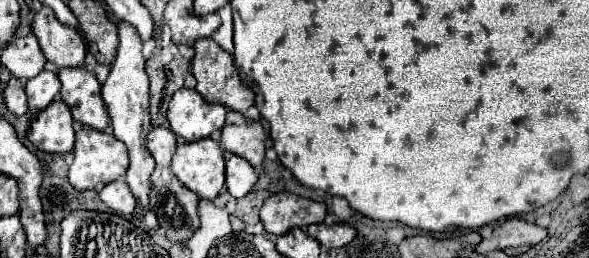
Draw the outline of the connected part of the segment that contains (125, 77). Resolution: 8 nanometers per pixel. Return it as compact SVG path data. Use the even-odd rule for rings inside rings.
M112 17L112 21L118 27L120 45L118 45L118 55L116 55L112 67L110 67L110 75L102 85L102 99L104 99L104 105L106 105L110 121L112 121L114 137L118 141L122 141L128 149L130 167L126 171L126 183L132 189L134 197L138 197L140 205L144 209L148 209L150 175L152 175L156 163L146 149L146 135L152 129L150 113L148 113L148 77L146 77L146 71L144 71L146 57L142 55L142 39L138 39L138 31L134 31L134 27L130 27L130 23L122 23L114 17Z

